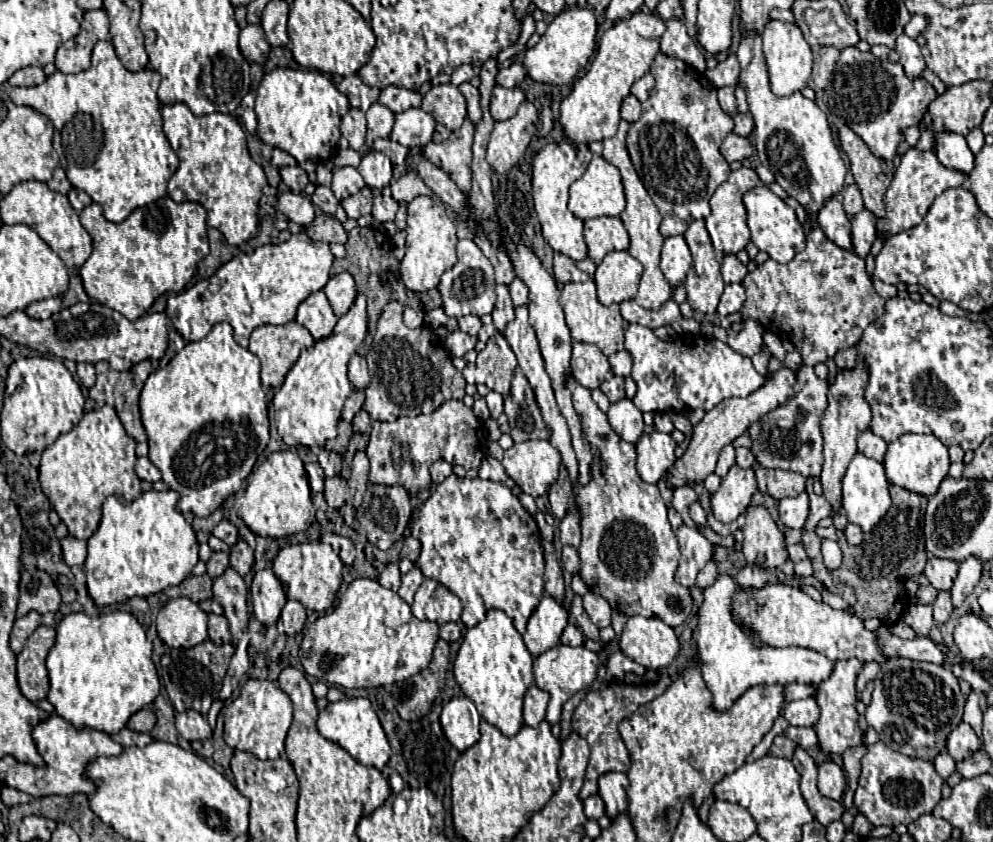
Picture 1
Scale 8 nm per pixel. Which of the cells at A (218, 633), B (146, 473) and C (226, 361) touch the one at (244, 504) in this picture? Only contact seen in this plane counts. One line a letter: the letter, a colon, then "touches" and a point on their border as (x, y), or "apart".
A: apart
B: apart
C: touches (245, 480)

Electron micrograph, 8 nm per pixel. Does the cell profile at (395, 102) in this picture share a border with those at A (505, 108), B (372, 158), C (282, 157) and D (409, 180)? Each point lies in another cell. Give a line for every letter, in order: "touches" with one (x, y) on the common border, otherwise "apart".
A: apart
B: apart
C: apart
D: apart

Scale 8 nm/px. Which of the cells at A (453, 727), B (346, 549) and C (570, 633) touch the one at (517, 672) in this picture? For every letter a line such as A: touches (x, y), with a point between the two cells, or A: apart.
A: touches (474, 704)
B: apart
C: apart

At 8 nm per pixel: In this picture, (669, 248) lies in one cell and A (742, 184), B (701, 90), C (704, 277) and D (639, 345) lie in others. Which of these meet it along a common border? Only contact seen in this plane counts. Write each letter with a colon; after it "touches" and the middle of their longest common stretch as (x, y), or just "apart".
A: apart
B: touches (673, 235)
C: touches (690, 255)
D: apart

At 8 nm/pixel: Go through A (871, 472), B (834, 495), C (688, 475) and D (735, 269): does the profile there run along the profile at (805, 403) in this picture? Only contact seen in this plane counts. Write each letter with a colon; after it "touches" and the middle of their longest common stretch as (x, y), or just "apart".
A: apart
B: touches (820, 431)
C: touches (778, 406)
D: apart

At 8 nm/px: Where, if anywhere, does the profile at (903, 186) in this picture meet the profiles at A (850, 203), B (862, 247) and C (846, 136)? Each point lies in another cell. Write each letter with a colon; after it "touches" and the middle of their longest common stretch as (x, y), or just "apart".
A: apart
B: touches (876, 227)
C: touches (884, 196)

